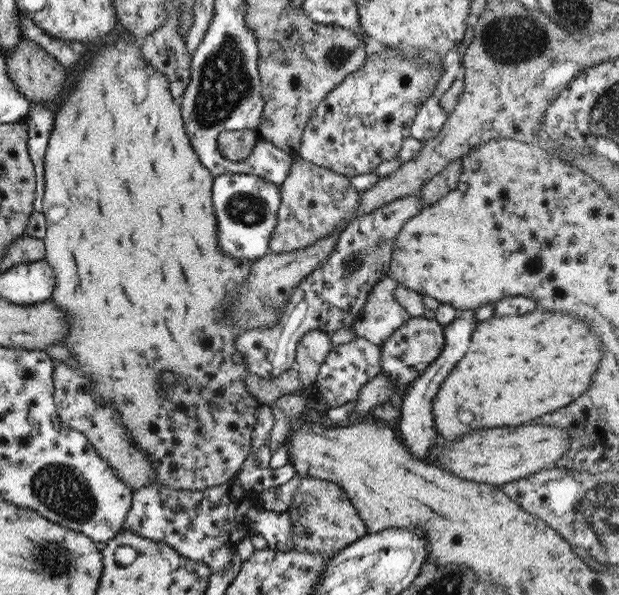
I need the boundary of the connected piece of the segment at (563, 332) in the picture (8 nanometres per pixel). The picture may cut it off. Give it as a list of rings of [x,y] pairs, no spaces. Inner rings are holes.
[[[533,310],[523,316],[493,316],[477,324],[471,336],[469,352],[455,364],[449,376],[437,390],[437,396],[431,400],[431,414],[434,428],[445,440],[457,438],[471,430],[487,426],[519,426],[527,420],[539,418],[541,414],[559,410],[575,400],[587,390],[593,372],[601,362],[599,338],[587,326],[587,322],[555,312],[555,310]]]

